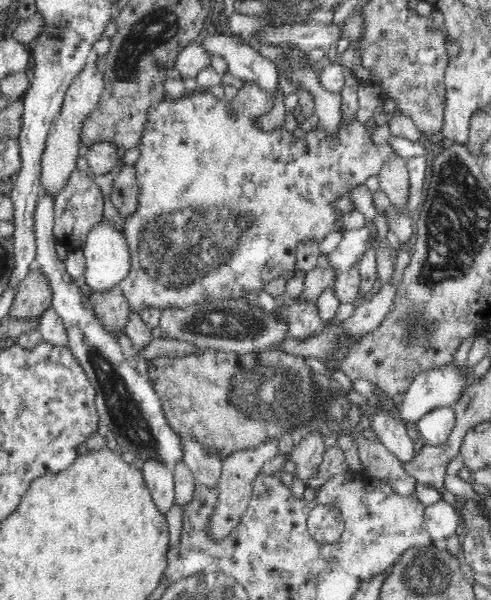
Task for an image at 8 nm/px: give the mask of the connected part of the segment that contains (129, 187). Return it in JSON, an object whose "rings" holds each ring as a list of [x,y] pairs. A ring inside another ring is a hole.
{"rings":[[[125,165],[113,181],[113,188],[109,199],[120,217],[127,219],[132,213],[136,213],[140,195],[140,184],[136,177],[136,166]]]}

